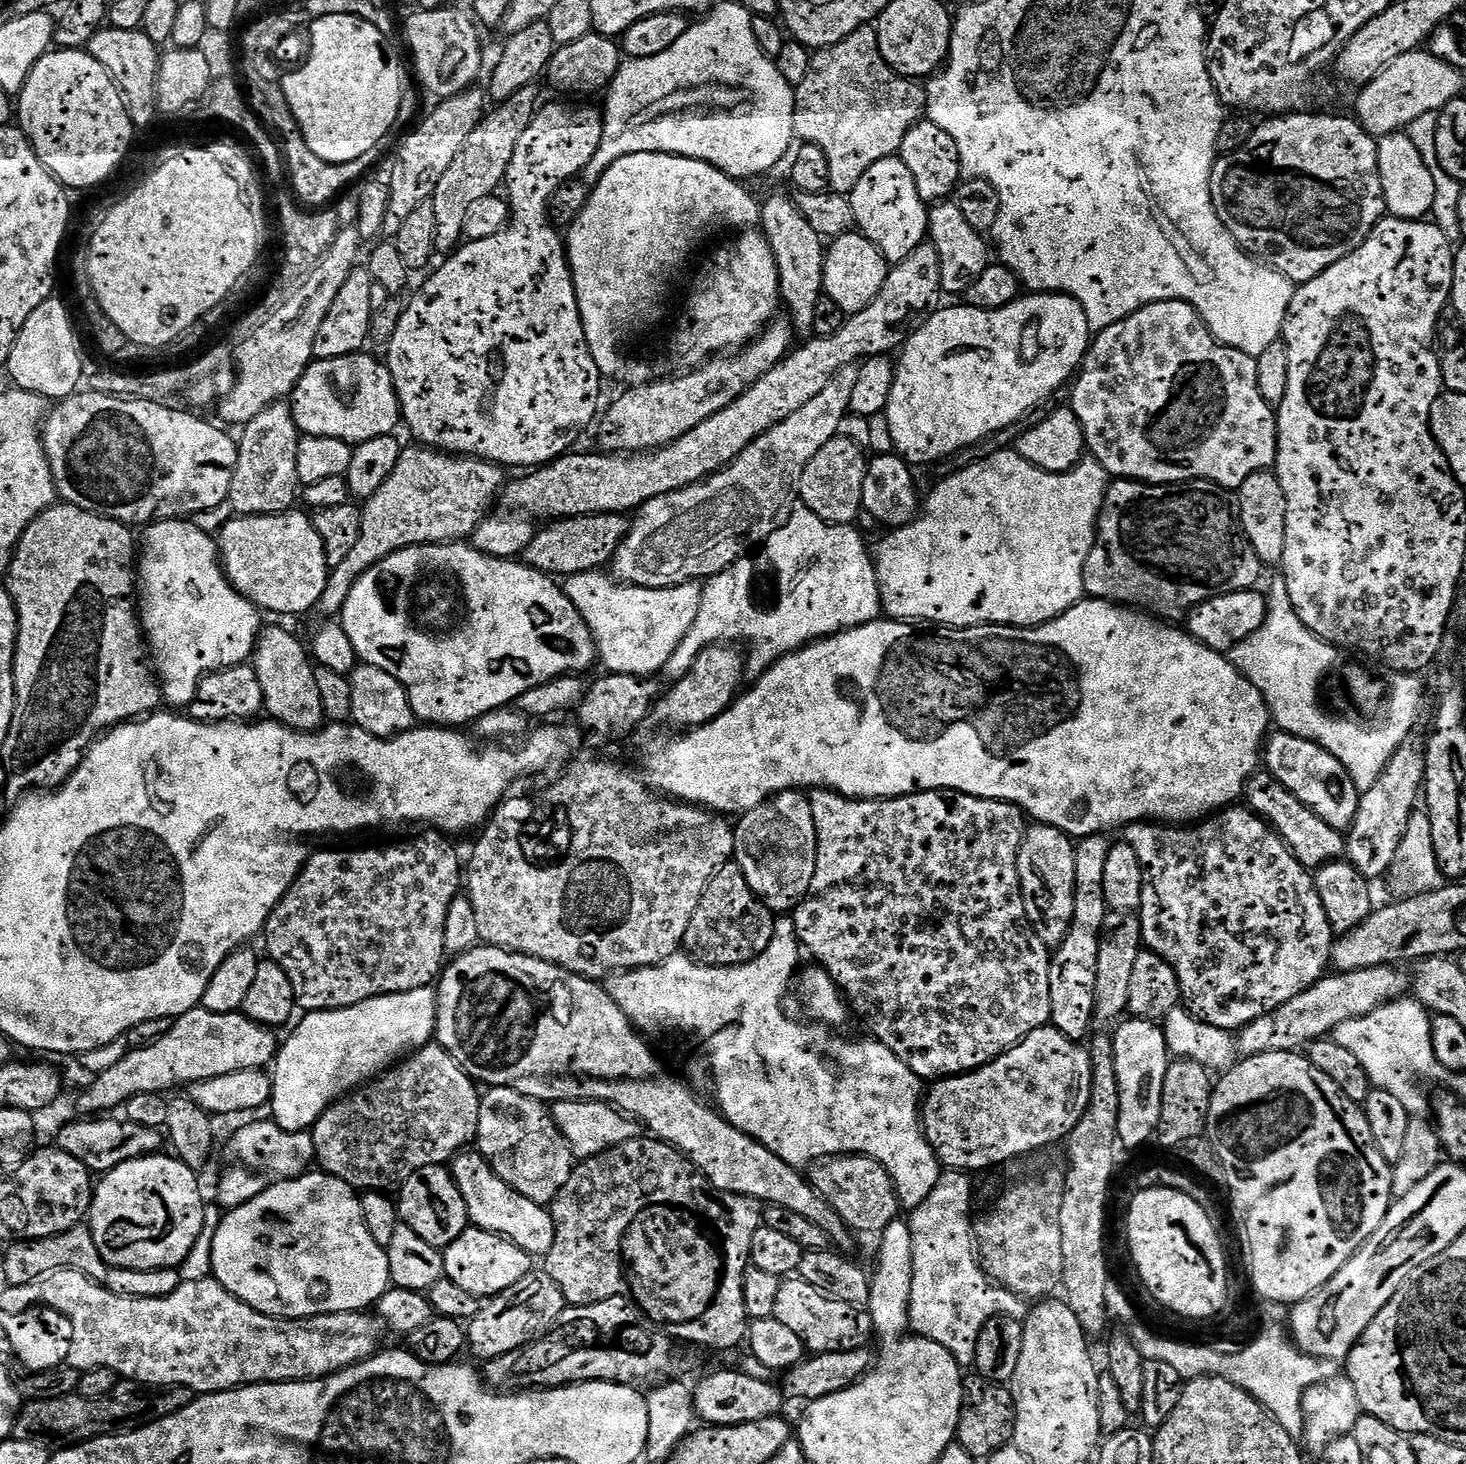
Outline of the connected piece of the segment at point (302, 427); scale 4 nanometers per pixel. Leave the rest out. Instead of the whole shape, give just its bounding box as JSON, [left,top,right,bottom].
[290,354,401,446]

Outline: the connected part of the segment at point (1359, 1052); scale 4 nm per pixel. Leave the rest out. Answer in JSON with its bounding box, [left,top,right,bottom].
[1334,998,1445,1113]

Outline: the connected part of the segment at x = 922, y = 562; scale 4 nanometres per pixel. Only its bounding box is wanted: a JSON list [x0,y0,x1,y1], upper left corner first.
[874,450,1110,628]

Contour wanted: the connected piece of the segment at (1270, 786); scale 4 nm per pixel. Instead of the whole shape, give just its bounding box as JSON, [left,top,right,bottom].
[1242,770,1345,870]

